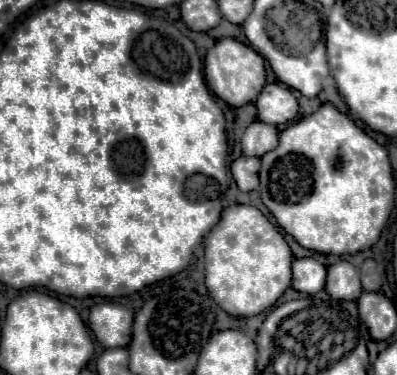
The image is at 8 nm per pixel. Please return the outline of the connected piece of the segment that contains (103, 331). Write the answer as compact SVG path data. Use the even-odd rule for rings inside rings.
M98 303L90 309L90 329L104 347L126 347L132 339L134 313L118 303Z

